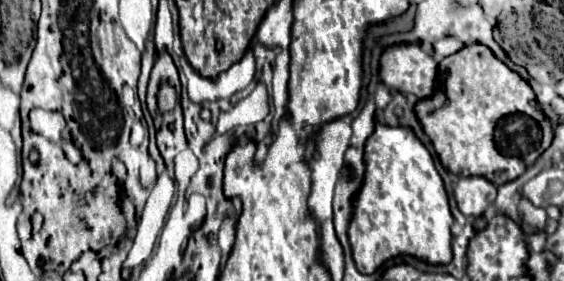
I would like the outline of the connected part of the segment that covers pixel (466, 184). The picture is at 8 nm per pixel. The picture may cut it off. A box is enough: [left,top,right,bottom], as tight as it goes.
[454,176,496,216]

